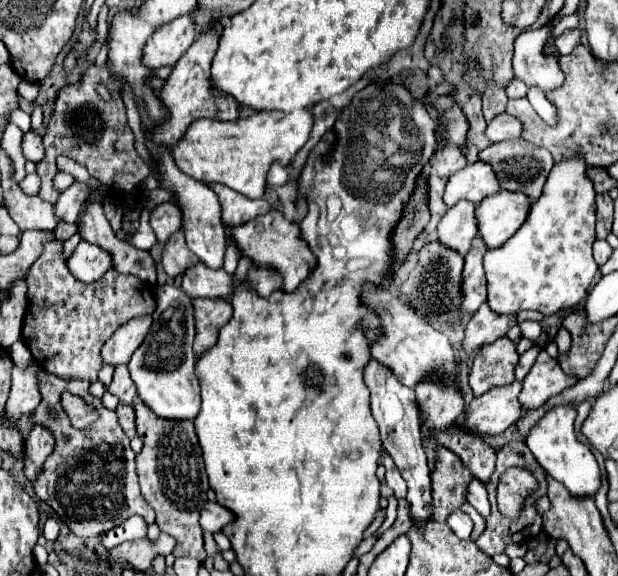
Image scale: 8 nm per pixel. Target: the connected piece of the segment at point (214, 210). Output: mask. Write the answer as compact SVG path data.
M161 147L157 151L157 163L159 163L159 171L163 175L161 185L171 189L173 195L177 197L177 205L183 211L183 225L185 225L185 239L189 249L199 257L201 263L205 263L211 269L221 269L223 267L223 255L225 255L225 247L227 247L227 235L225 235L225 227L221 223L221 205L217 195L209 189L209 185L199 183L195 179L191 179L189 175L183 175L179 171L179 167L175 165L175 161L171 159L171 153Z

